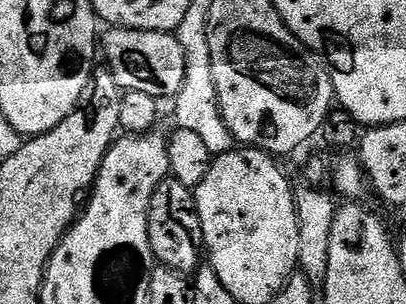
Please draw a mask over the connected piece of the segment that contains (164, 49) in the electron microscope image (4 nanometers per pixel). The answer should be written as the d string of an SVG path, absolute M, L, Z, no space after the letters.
M123 26L106 32L101 38L101 58L107 61L106 69L113 72L123 91L145 92L160 100L174 99L181 92L181 84L185 82L185 50L174 33L126 30Z

